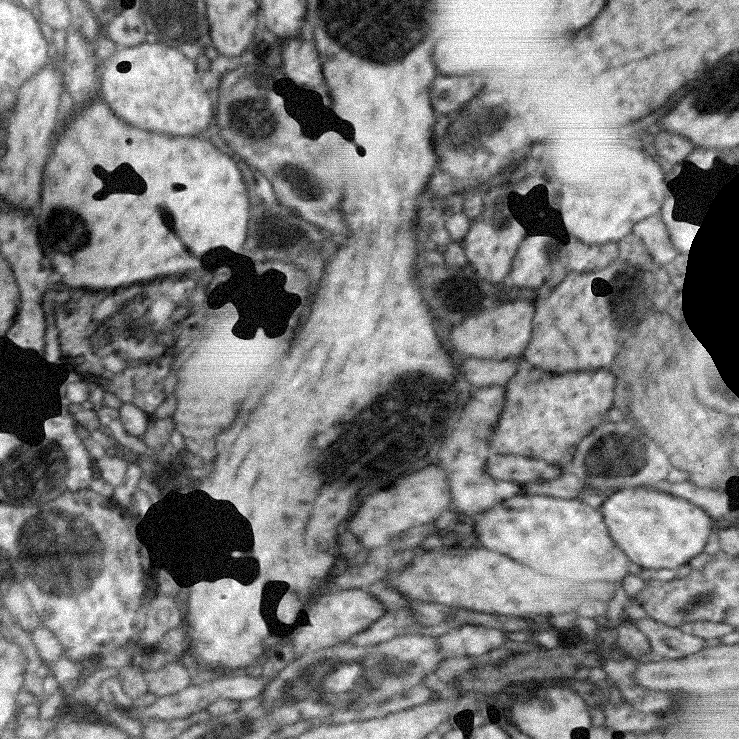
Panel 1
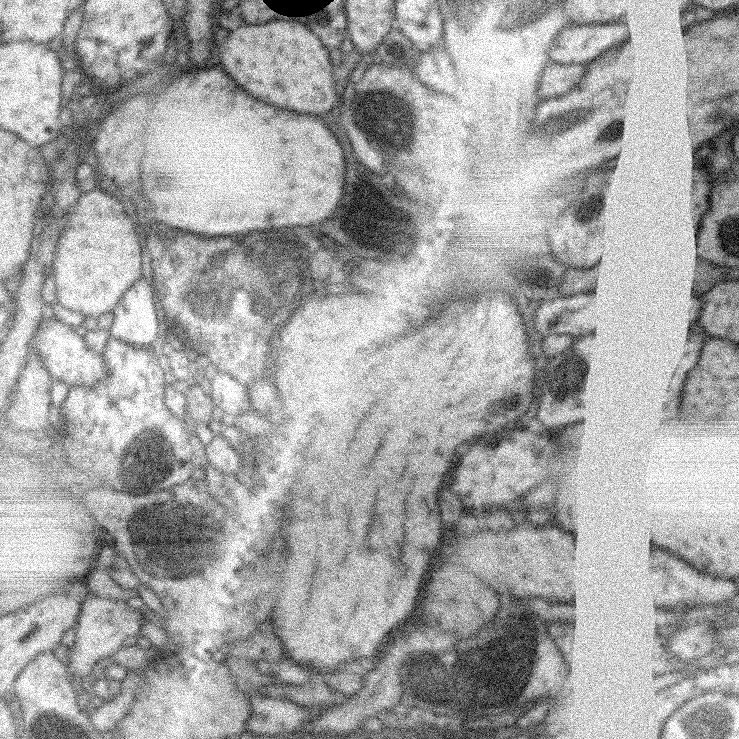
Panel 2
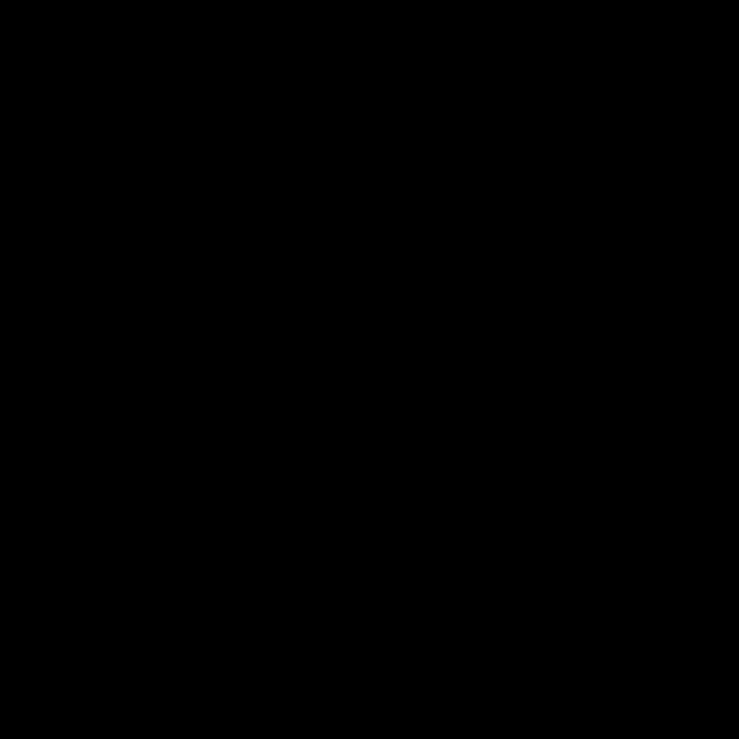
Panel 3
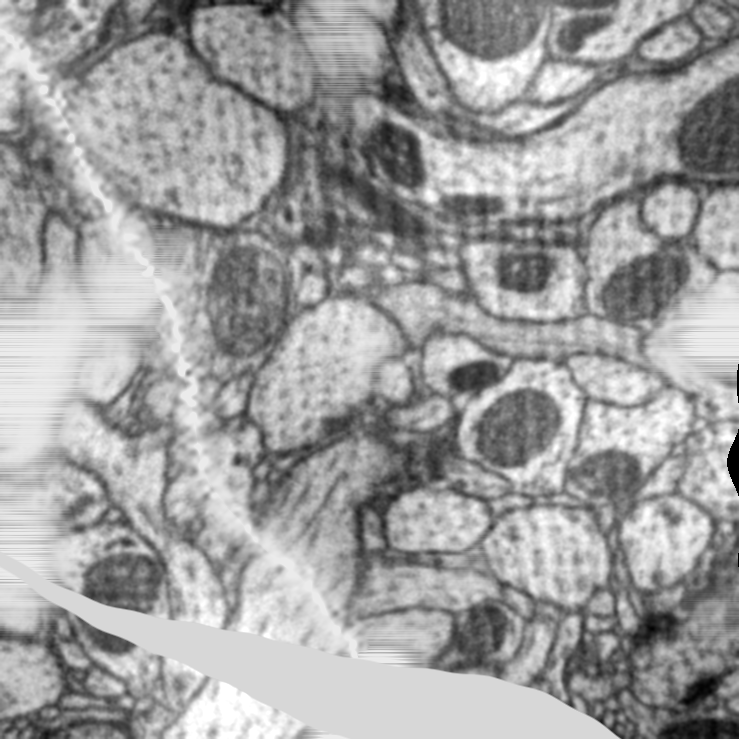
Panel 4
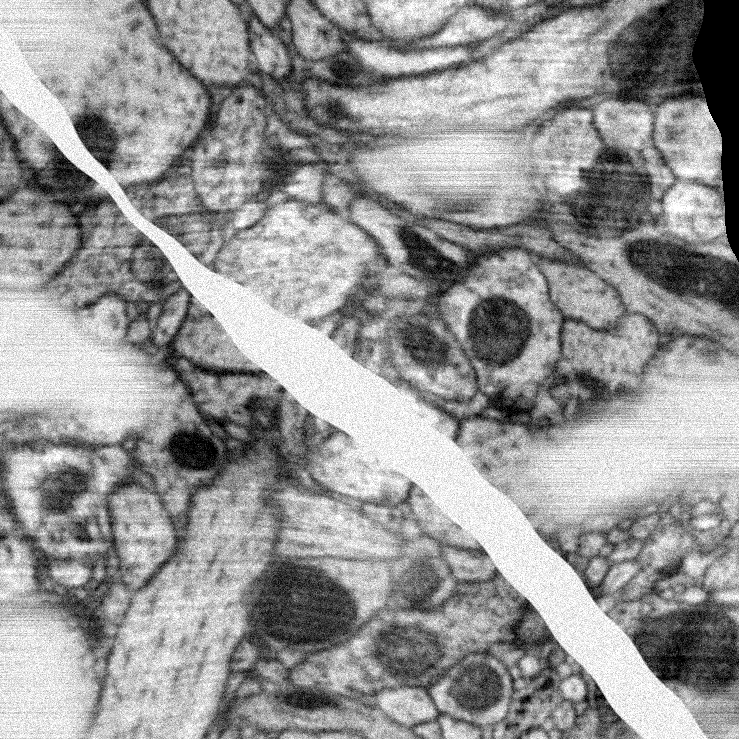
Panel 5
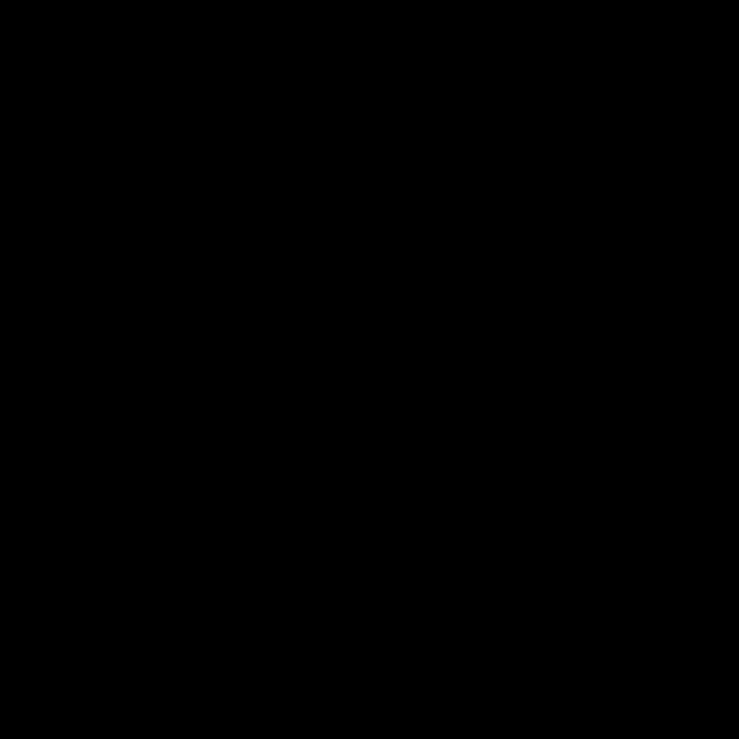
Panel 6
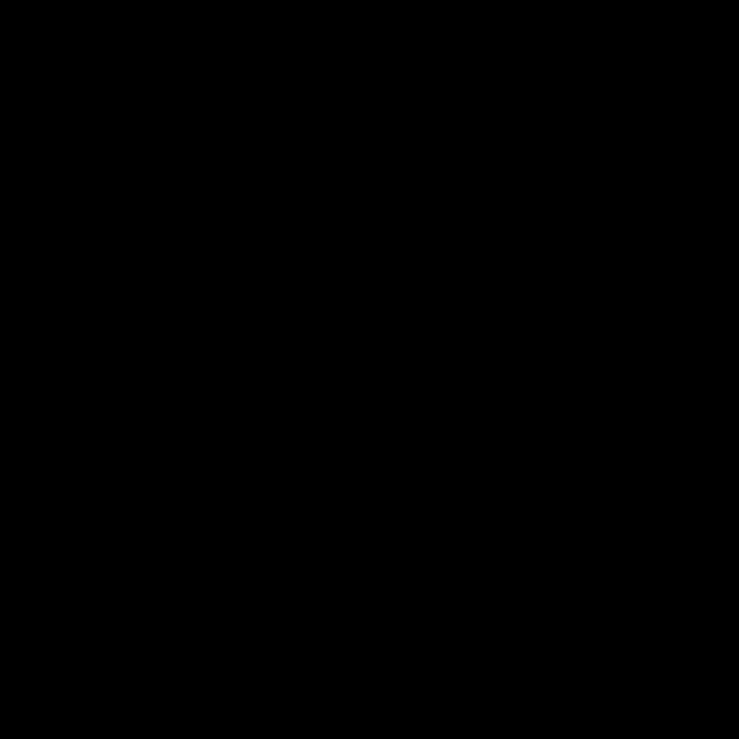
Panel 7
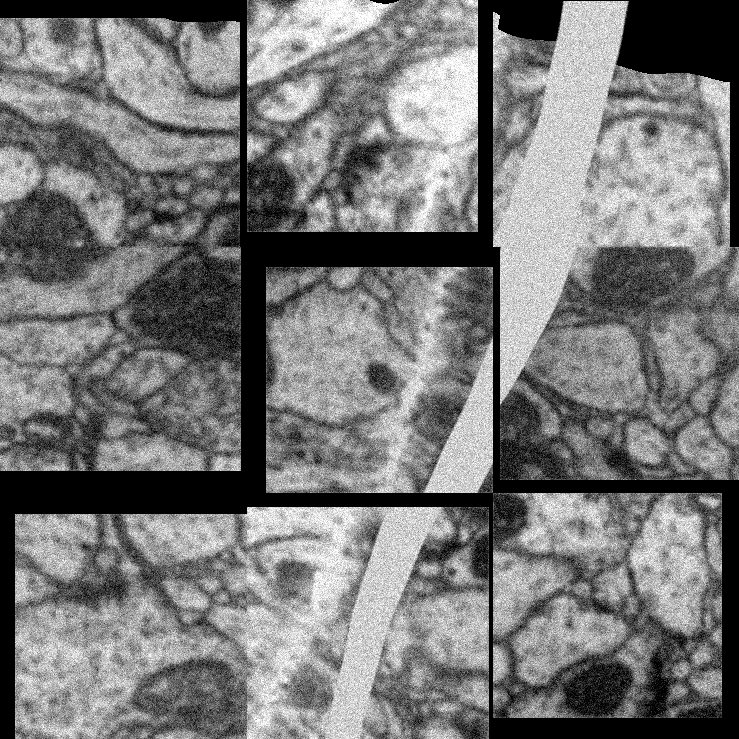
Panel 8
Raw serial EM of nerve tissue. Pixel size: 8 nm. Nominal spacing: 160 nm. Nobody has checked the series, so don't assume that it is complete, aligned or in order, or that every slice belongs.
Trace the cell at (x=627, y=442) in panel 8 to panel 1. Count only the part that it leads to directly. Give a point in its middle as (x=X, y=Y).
(x=17, y=236)

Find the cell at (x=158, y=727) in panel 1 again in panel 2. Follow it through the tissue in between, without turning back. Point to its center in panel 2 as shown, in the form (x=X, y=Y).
(x=322, y=694)

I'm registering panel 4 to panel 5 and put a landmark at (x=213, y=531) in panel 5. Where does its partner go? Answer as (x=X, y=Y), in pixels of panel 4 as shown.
(x=273, y=617)

